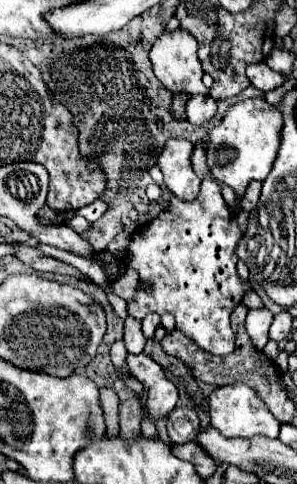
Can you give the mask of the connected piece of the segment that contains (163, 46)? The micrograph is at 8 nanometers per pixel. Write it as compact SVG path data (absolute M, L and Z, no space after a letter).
M176 29L176 31L164 31L156 43L152 45L150 49L150 61L152 61L152 67L154 67L154 73L158 77L158 81L170 91L170 93L176 93L176 91L186 91L190 95L196 95L196 93L210 93L208 87L204 87L202 83L202 67L200 67L200 61L196 57L196 49L198 49L198 41L192 33L184 31L184 29Z

